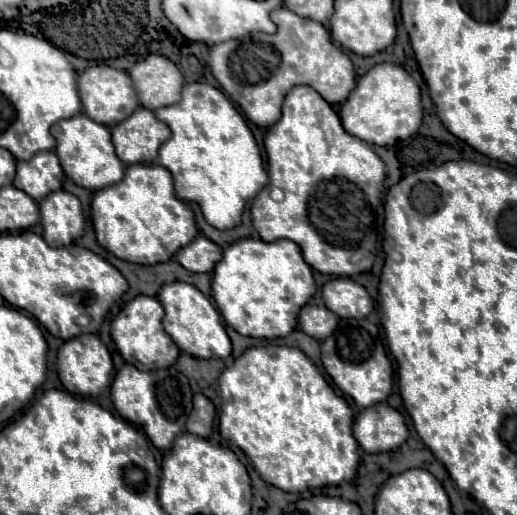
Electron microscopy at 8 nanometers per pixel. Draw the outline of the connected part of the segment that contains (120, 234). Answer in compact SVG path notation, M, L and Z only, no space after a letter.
M132 164L126 168L126 176L120 184L98 190L92 200L92 222L100 246L104 246L108 252L126 262L146 266L170 260L178 252L178 248L182 248L198 236L192 208L184 200L176 198L172 188L172 174L160 164Z

